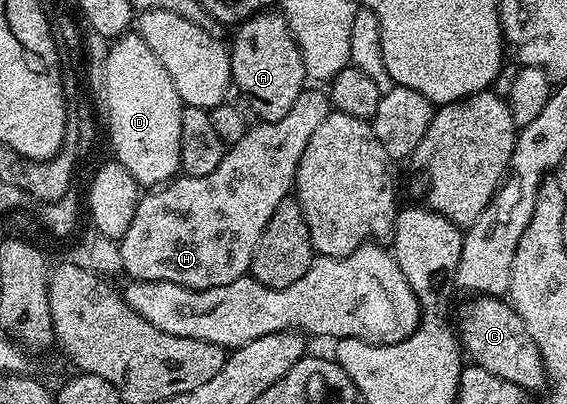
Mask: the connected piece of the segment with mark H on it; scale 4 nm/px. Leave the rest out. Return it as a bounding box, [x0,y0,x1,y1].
[118,87,333,289]

